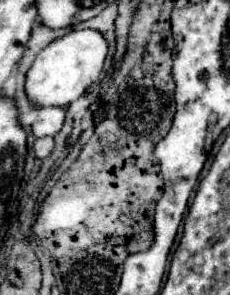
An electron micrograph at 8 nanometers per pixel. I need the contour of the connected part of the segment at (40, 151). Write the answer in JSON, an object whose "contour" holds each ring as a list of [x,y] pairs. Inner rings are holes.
{"contour":[[[51,136],[37,138],[37,140],[35,140],[35,146],[33,146],[35,156],[37,156],[37,158],[41,158],[41,160],[45,160],[45,158],[53,152],[53,148],[55,148],[55,140],[53,140]]]}

